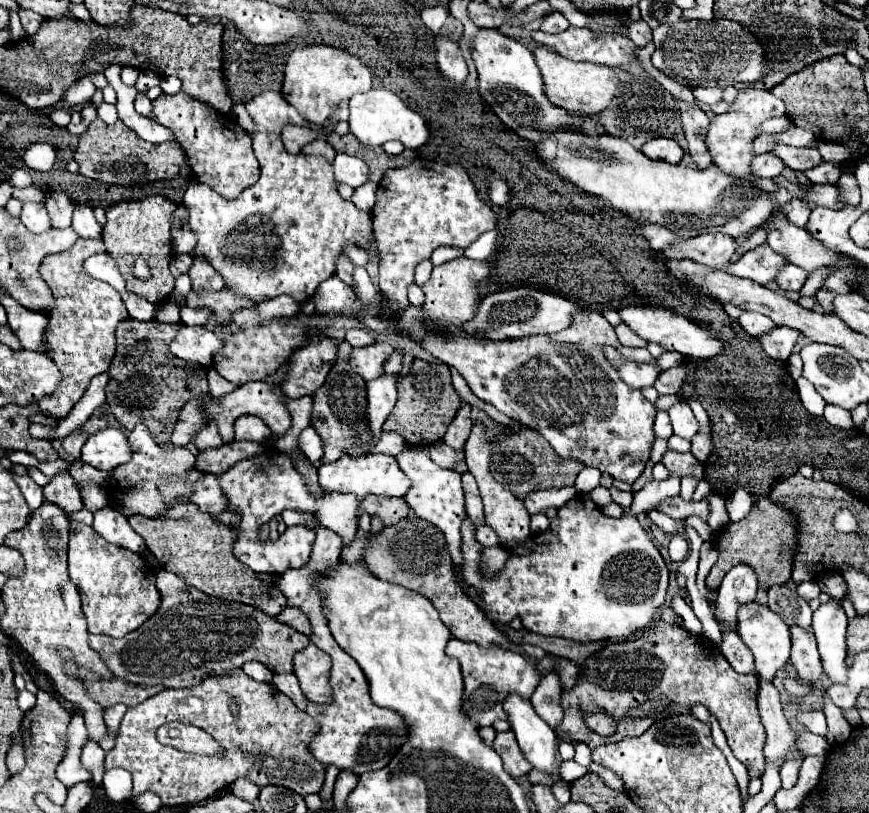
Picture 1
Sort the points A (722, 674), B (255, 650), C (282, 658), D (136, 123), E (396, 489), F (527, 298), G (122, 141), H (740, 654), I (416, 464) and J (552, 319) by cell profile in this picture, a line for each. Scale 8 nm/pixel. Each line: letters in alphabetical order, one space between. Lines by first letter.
A
B C
D
E
F J
G
H
I

